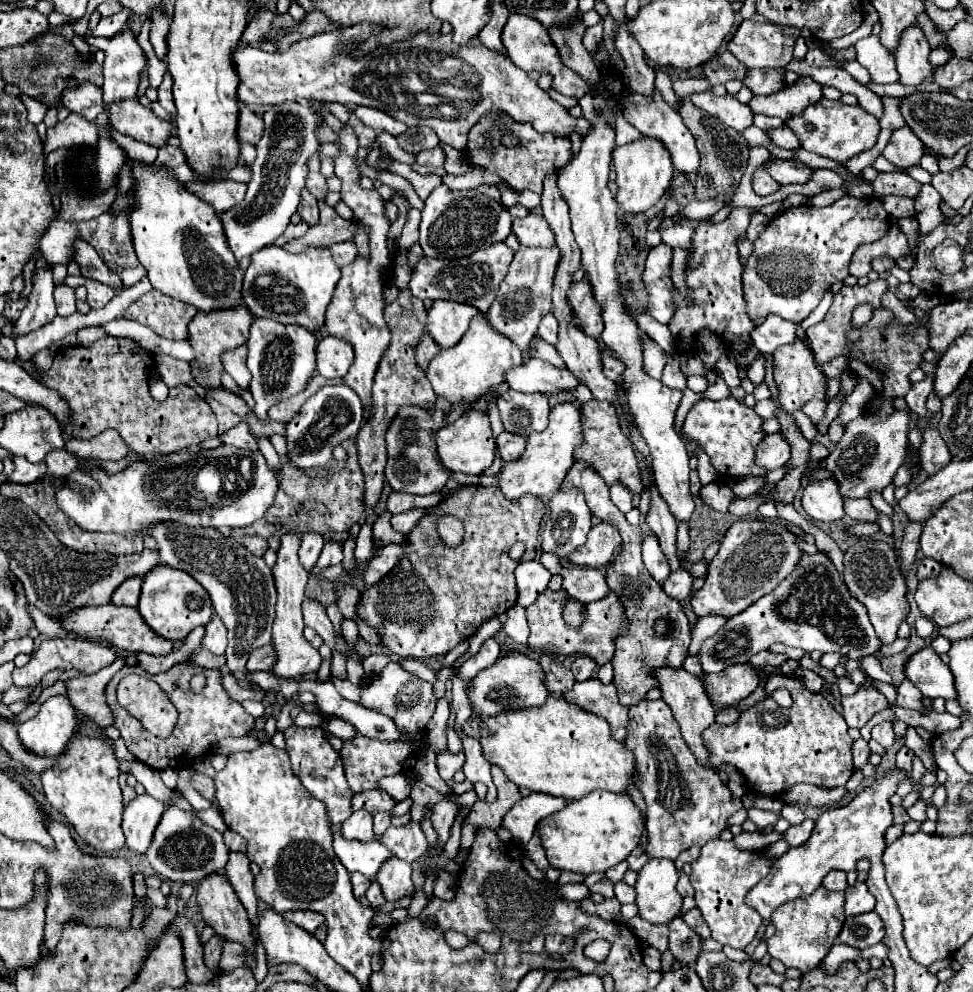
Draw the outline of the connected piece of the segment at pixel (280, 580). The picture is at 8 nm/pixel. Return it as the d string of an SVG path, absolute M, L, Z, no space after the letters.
M289 534L289 536L281 536L281 548L277 552L277 564L273 566L273 576L275 576L275 586L279 592L279 600L277 600L277 616L273 622L273 648L277 654L277 662L271 668L273 676L279 678L295 678L297 674L309 674L309 672L317 672L321 666L321 654L305 640L303 636L303 616L301 616L301 600L305 596L305 584L309 578L309 572L301 566L299 558L297 558L297 550L299 550L299 538Z

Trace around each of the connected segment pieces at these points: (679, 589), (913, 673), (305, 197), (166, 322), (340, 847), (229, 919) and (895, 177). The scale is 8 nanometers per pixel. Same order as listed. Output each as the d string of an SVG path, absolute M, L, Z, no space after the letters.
M679 568L679 570L671 572L671 576L667 576L665 584L663 584L667 594L677 598L679 602L683 602L689 596L691 586L693 586L693 578L691 578L691 574L685 568Z
M931 646L915 652L905 664L905 676L911 680L923 696L929 698L957 698L953 688L953 674L949 666L939 660Z
M301 190L301 202L299 202L299 208L297 208L297 214L301 216L303 222L307 222L309 226L317 224L317 216L319 216L319 208L317 208L317 202L315 202L315 196L309 192L309 190Z
M157 290L143 294L125 310L125 318L147 324L157 334L171 340L185 340L187 326L195 314L197 308L191 304L175 300Z
M341 832L333 834L333 848L341 864L349 872L361 872L369 880L375 880L383 862L393 856L393 852L379 840L373 840L373 842L345 840Z
M219 872L205 876L205 878L199 882L199 886L197 886L197 902L199 902L199 908L201 908L203 920L205 920L217 934L225 936L227 940L245 944L245 948L247 948L247 968L251 968L251 964L253 964L255 940L251 938L251 924L249 924L247 912L245 912L243 904L237 900L237 894L233 892L233 886L229 884L229 880L227 880L223 874L219 874Z
M883 172L877 176L877 180L871 182L871 186L873 186L873 194L877 198L885 198L889 194L917 198L917 194L921 190L921 184L903 172Z

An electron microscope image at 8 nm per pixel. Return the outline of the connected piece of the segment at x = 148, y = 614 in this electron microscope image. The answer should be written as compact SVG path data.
M163 564L155 566L143 578L143 590L139 598L139 612L143 620L159 634L169 640L183 640L193 628L205 626L213 616L213 604L205 588L187 572L167 568Z

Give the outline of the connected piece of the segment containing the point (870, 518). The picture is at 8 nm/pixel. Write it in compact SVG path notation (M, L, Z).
M853 498L847 500L845 512L849 518L853 520L861 520L861 522L877 522L877 510L873 508L873 504L867 498Z

